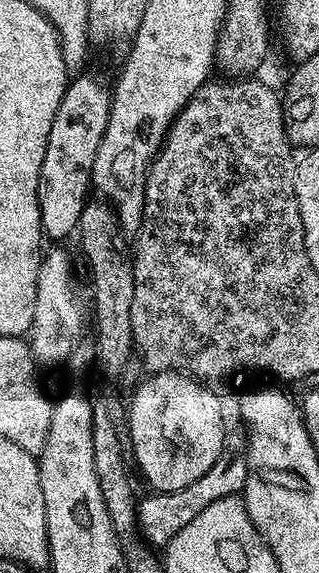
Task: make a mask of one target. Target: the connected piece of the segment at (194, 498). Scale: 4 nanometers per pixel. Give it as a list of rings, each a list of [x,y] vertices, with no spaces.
[[[225,451],[220,454],[219,459],[202,475],[202,479],[194,479],[190,487],[182,487],[182,491],[173,493],[153,492],[152,497],[148,497],[139,502],[138,505],[138,529],[143,540],[152,547],[163,547],[182,531],[188,523],[193,522],[210,503],[218,503],[218,499],[234,497],[244,492],[244,484],[248,481],[248,463],[243,456],[231,457],[231,452]]]

